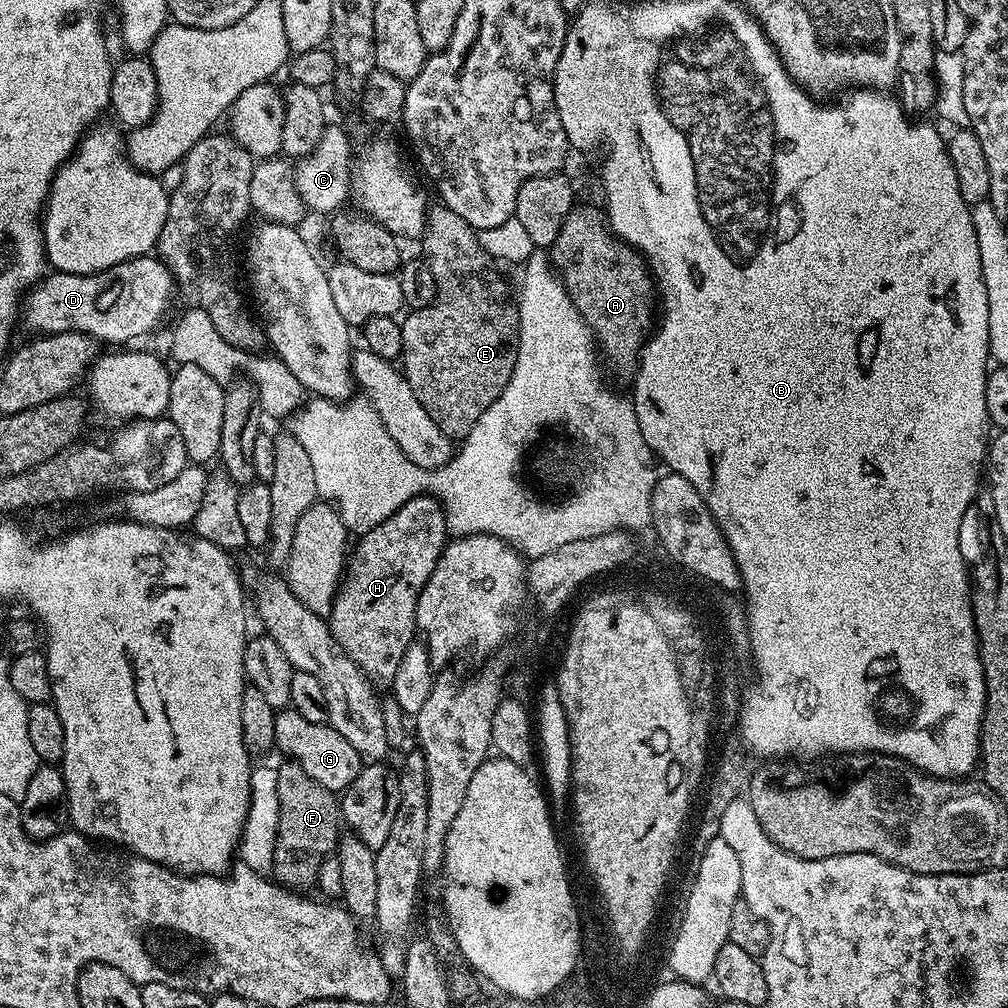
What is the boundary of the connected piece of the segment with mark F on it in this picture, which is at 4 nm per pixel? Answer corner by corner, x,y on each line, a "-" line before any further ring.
285,759
283,763
276,768
280,821
270,872
275,883
289,890
311,889
318,878
322,862
329,854
337,851
337,841
342,835
338,796
326,790
326,786
314,782
314,778
310,778
310,774
306,774
306,770
302,770
302,766
293,760

